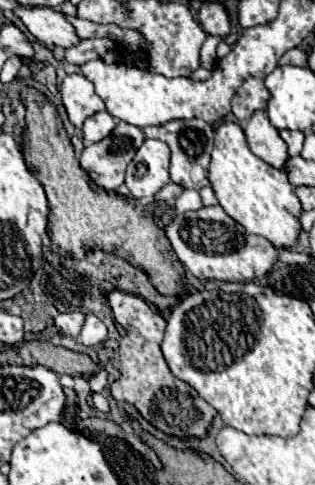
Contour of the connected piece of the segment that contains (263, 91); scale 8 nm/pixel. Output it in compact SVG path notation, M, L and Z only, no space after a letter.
M247 78L231 102L233 114L239 118L239 122L247 122L255 110L265 110L267 100L269 100L269 90L265 88L263 80Z

